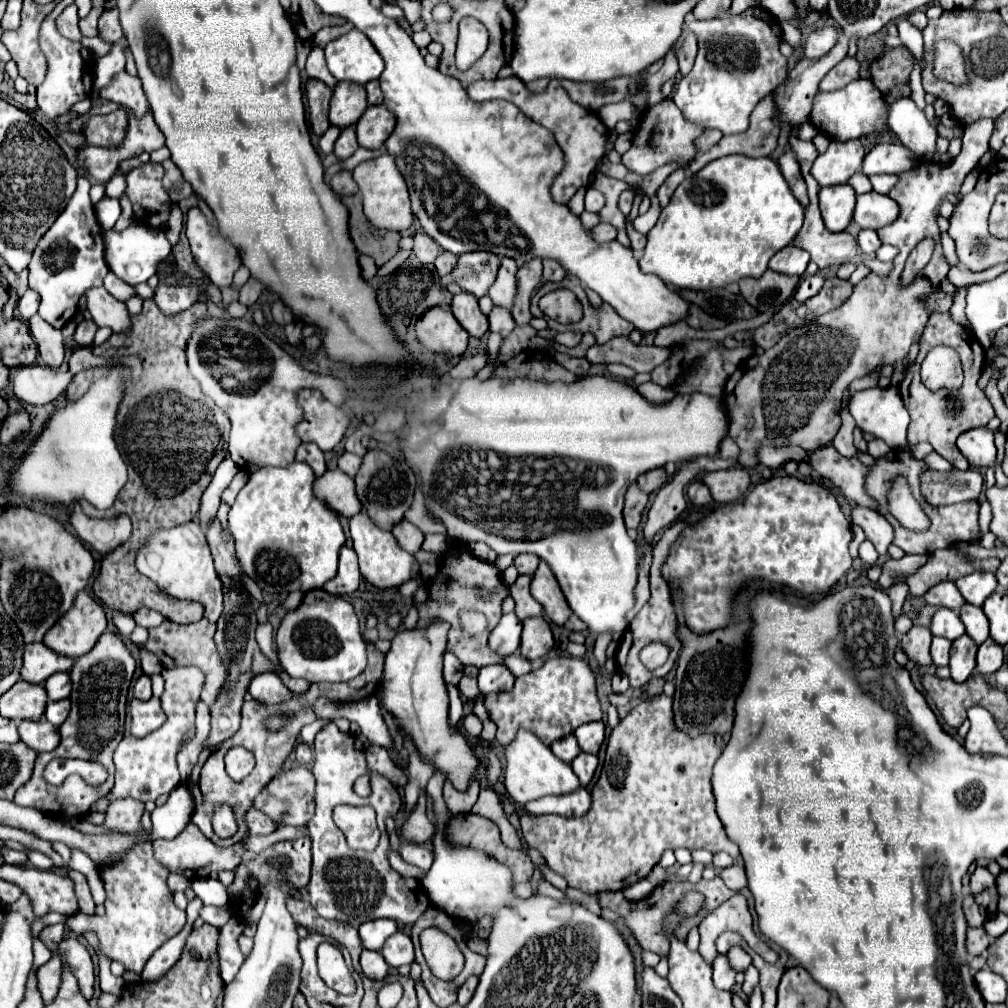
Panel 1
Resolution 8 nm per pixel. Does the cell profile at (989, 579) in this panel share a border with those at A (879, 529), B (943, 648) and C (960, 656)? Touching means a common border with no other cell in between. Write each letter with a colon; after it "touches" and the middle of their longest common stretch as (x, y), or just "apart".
A: apart
B: apart
C: apart

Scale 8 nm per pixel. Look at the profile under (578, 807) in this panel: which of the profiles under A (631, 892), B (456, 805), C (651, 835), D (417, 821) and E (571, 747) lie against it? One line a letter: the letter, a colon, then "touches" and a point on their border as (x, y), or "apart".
A: apart
B: apart
C: touches (588, 811)
D: apart
E: apart

